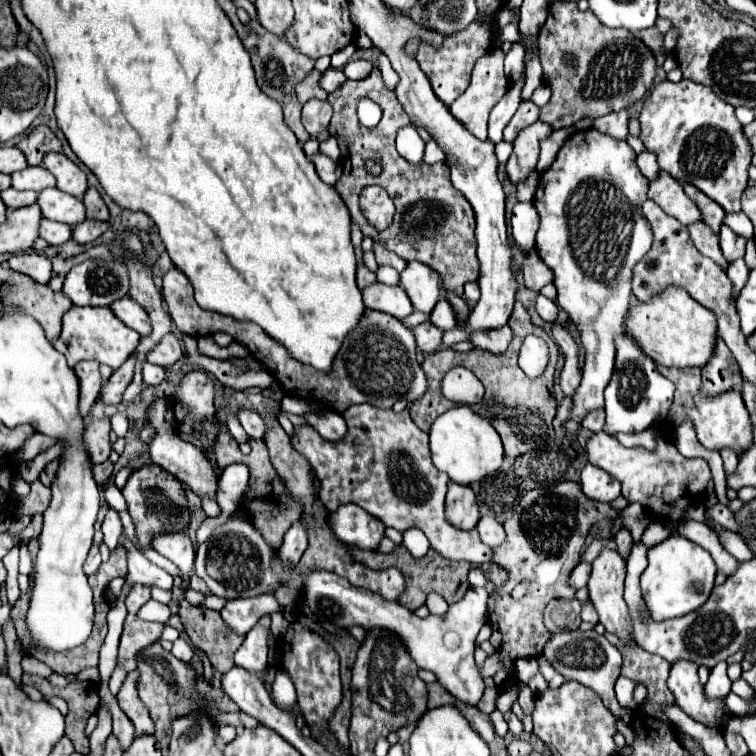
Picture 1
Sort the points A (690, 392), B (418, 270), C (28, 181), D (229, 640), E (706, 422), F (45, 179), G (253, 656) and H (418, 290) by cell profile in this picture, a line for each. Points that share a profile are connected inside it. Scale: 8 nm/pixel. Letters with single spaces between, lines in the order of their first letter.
A E
B H
C F
D
G

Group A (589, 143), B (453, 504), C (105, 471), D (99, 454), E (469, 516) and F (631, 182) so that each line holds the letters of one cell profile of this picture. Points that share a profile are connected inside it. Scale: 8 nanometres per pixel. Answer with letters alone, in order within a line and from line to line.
A F
B E
C
D

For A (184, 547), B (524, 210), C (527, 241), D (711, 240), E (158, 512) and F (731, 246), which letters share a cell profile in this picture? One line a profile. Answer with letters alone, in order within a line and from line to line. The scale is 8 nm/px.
A
B C
D
E
F

